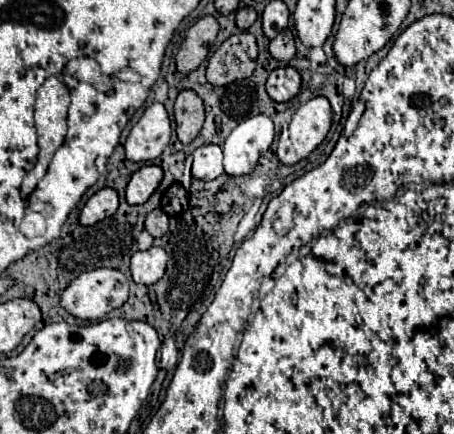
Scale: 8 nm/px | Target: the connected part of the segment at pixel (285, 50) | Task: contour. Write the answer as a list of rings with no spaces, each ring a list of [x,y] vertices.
[[[283,29],[269,45],[269,53],[277,59],[277,61],[289,61],[295,55],[295,39],[293,33],[289,29]]]

